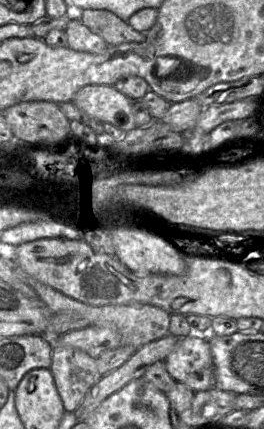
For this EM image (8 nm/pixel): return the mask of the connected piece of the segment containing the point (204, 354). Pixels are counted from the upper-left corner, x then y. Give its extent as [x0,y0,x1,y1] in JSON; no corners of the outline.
[164,338,215,392]

